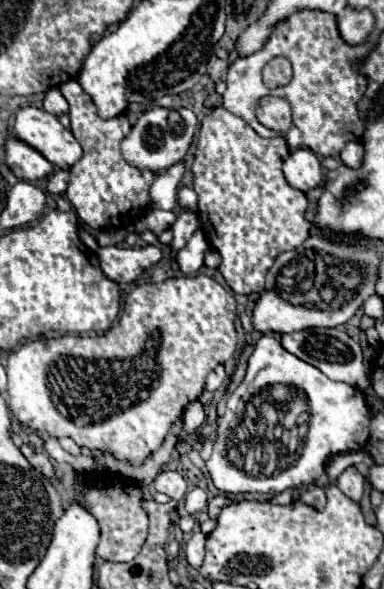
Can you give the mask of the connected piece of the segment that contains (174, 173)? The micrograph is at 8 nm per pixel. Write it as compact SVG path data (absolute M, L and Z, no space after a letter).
M180 161L176 165L172 165L166 173L158 175L150 187L150 205L156 209L174 211L176 189L178 189L178 183L182 181L184 173L186 173L186 167L184 167L184 161Z

